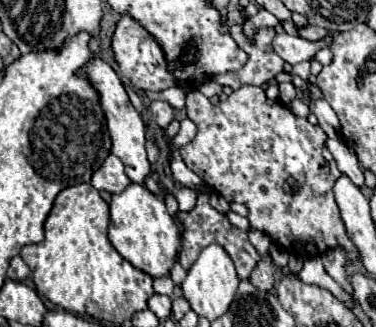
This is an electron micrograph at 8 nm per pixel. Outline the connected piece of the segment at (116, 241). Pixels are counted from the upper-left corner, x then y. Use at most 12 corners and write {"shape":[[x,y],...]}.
{"shape":[[149,189],[111,195],[111,245],[163,277],[179,231]]}

